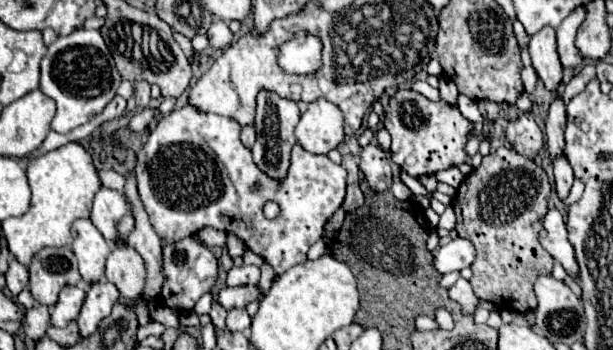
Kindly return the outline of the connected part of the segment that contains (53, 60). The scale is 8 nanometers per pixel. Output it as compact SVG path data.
M78 29L66 37L58 37L42 59L42 79L40 91L52 97L58 111L52 119L52 129L56 133L68 133L94 115L98 115L114 97L122 83L122 77L114 65L114 59L98 31Z

